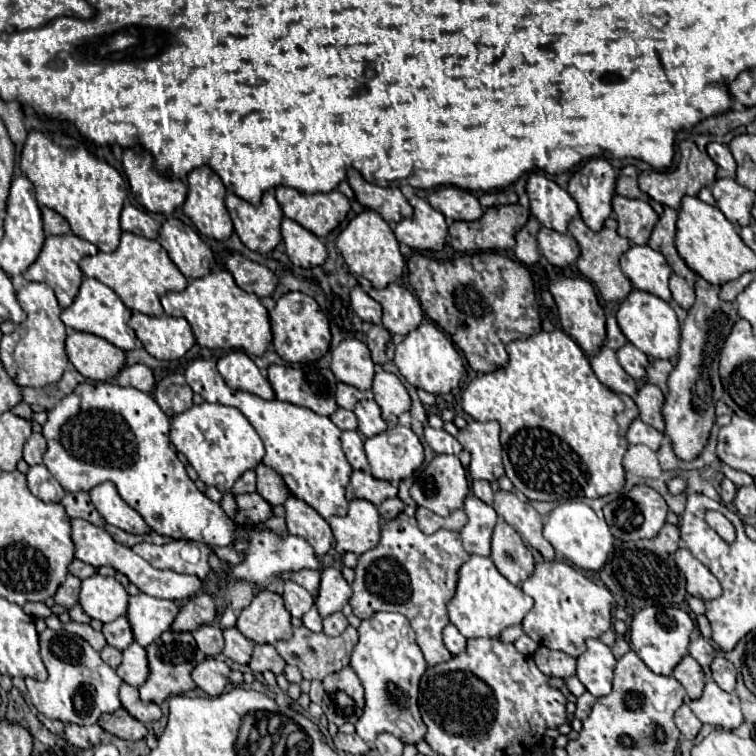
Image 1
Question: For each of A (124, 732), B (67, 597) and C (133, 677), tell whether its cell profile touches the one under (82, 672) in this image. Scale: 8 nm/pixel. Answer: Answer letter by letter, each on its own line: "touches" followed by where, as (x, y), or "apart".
A: touches (107, 713)
B: apart
C: touches (118, 675)

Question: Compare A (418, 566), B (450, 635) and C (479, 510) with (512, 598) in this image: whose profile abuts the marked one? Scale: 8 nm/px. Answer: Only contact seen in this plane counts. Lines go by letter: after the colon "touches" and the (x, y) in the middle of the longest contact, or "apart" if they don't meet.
A: touches (455, 589)
B: touches (459, 630)
C: touches (480, 555)

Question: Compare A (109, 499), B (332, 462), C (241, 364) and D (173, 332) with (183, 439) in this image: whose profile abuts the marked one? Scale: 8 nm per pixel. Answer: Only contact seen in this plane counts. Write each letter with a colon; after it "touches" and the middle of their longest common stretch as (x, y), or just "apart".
A: apart
B: touches (247, 420)
C: apart
D: apart

